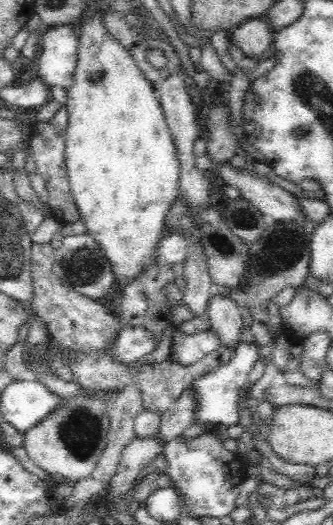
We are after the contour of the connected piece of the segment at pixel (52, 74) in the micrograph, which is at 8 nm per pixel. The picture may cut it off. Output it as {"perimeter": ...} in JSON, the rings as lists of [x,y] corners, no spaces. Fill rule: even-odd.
{"perimeter":[[[72,24],[57,26],[44,30],[38,42],[42,50],[39,55],[38,76],[49,87],[63,87],[67,89],[73,81],[75,61],[77,61],[77,31]]]}

